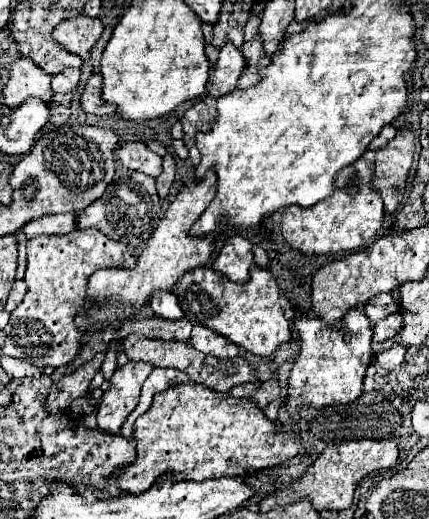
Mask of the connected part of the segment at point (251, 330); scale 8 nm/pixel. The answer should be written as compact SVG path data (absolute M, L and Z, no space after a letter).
M257 265L251 267L249 281L241 285L229 281L225 275L209 267L187 271L177 281L175 295L179 299L185 317L193 325L205 325L249 353L265 357L291 339L291 327L279 303L277 281L271 277L267 269L261 269Z

